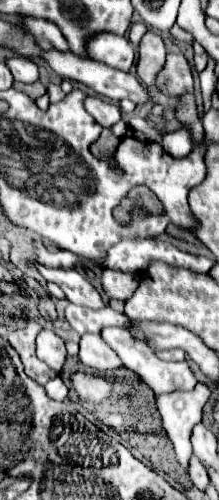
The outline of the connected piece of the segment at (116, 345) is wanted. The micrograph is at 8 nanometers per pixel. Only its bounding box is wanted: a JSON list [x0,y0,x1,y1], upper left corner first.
[100,326,196,394]

